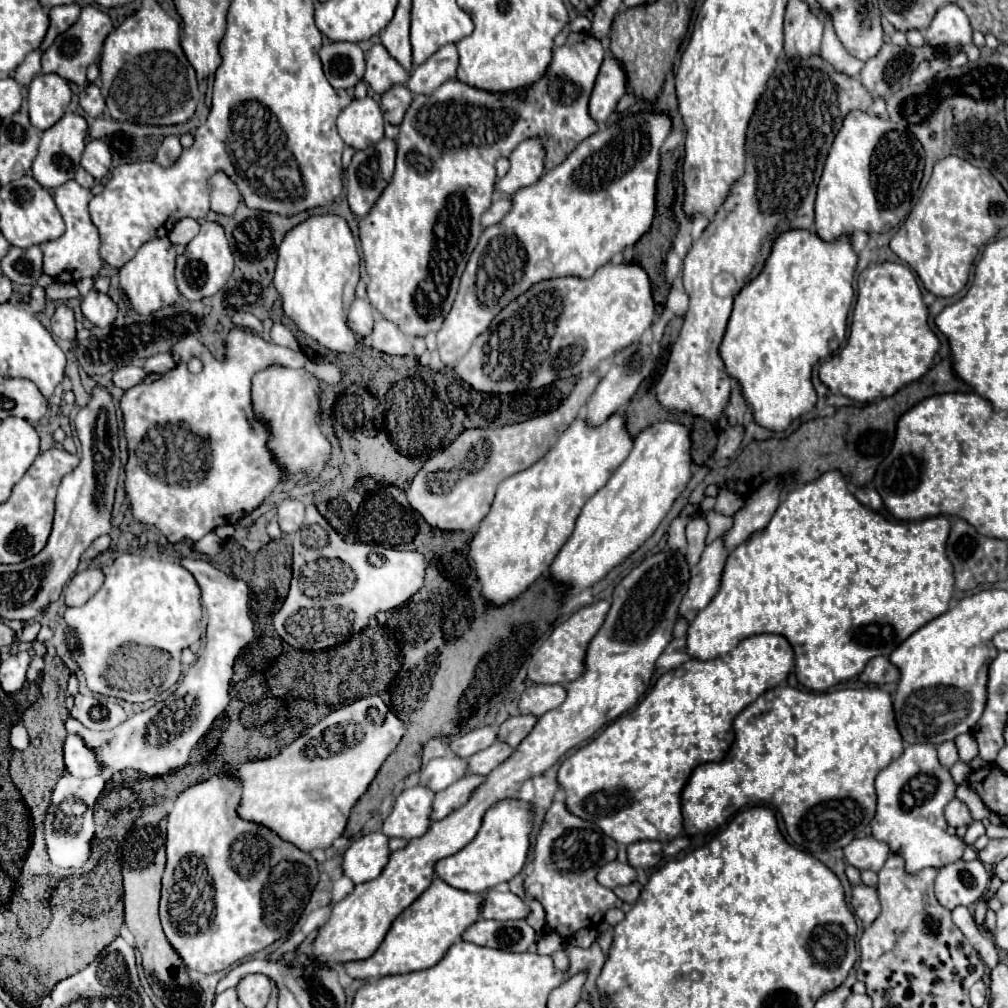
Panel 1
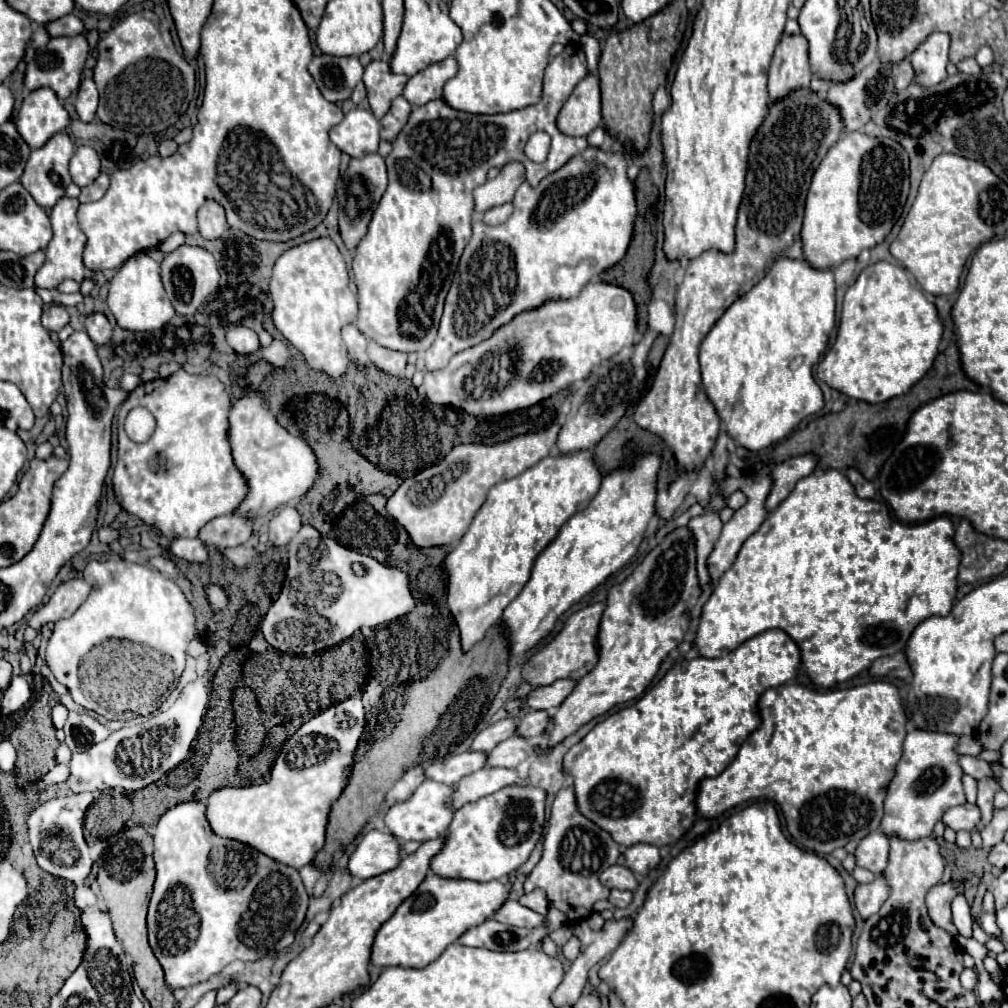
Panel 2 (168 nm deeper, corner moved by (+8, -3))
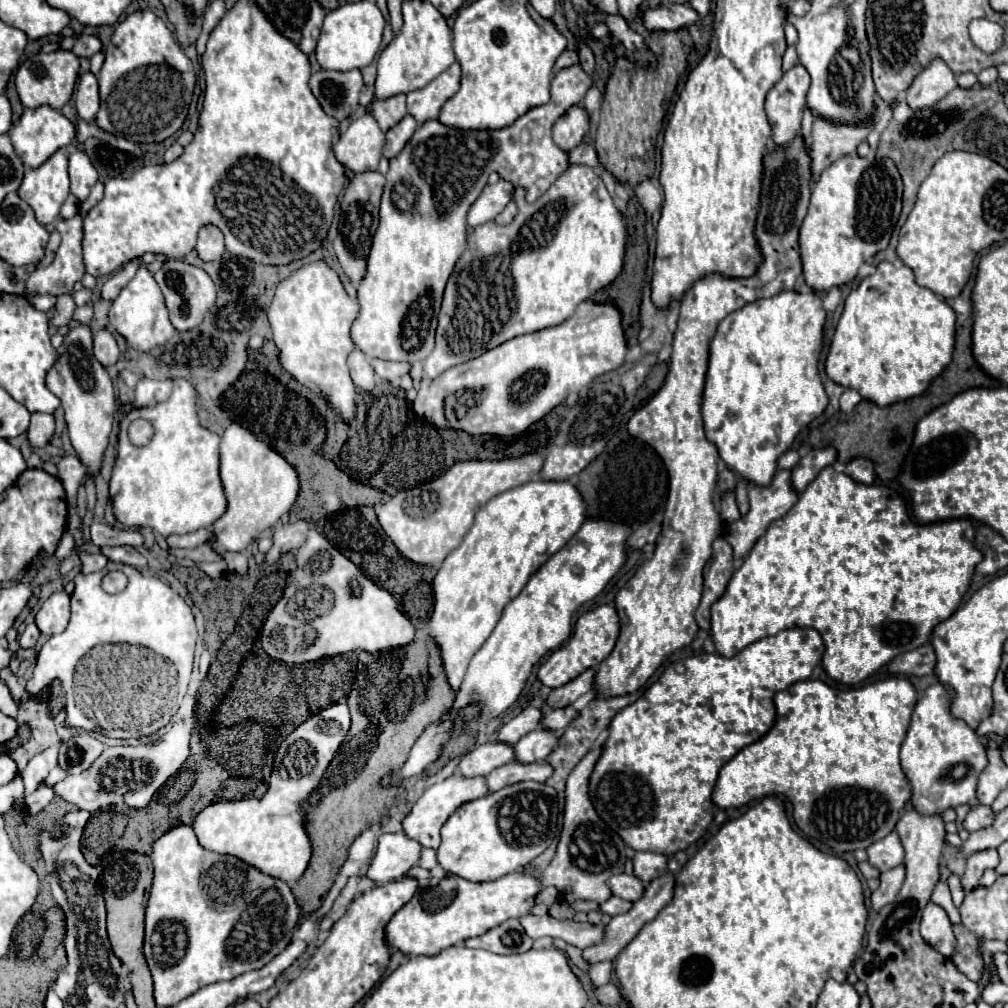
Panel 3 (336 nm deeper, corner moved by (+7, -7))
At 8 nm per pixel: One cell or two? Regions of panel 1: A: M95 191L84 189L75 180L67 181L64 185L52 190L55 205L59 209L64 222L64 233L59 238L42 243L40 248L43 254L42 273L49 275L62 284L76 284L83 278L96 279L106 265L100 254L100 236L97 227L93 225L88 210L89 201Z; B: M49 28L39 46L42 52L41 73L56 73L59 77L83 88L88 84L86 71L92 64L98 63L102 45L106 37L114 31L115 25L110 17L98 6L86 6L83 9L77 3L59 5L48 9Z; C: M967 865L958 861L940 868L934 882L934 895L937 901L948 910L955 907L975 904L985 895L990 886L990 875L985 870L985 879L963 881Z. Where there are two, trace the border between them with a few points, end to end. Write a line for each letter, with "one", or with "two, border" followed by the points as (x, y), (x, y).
A: one
B: two, border (82, 9), (75, 21), (61, 32), (42, 52)
C: one

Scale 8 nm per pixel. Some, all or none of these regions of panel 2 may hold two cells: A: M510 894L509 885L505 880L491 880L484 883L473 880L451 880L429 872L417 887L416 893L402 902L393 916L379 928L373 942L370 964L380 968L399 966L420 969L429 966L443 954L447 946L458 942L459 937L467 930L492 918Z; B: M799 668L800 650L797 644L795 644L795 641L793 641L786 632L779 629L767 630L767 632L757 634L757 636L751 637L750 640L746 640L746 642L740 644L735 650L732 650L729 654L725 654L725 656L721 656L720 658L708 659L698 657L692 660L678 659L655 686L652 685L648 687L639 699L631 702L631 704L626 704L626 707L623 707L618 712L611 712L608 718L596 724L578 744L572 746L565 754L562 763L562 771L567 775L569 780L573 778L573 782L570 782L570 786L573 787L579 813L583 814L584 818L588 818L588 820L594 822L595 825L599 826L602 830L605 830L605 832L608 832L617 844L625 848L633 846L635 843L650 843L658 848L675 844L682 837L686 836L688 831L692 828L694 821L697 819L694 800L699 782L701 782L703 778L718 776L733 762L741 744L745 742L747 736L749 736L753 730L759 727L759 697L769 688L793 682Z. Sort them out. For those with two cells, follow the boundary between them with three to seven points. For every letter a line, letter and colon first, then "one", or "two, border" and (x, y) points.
A: one
B: one

